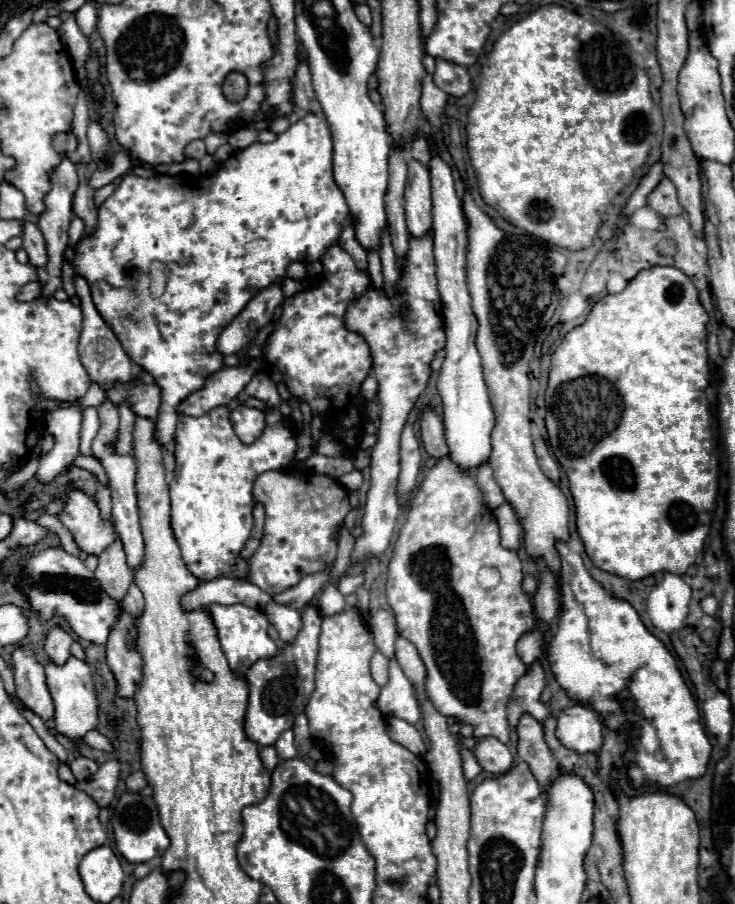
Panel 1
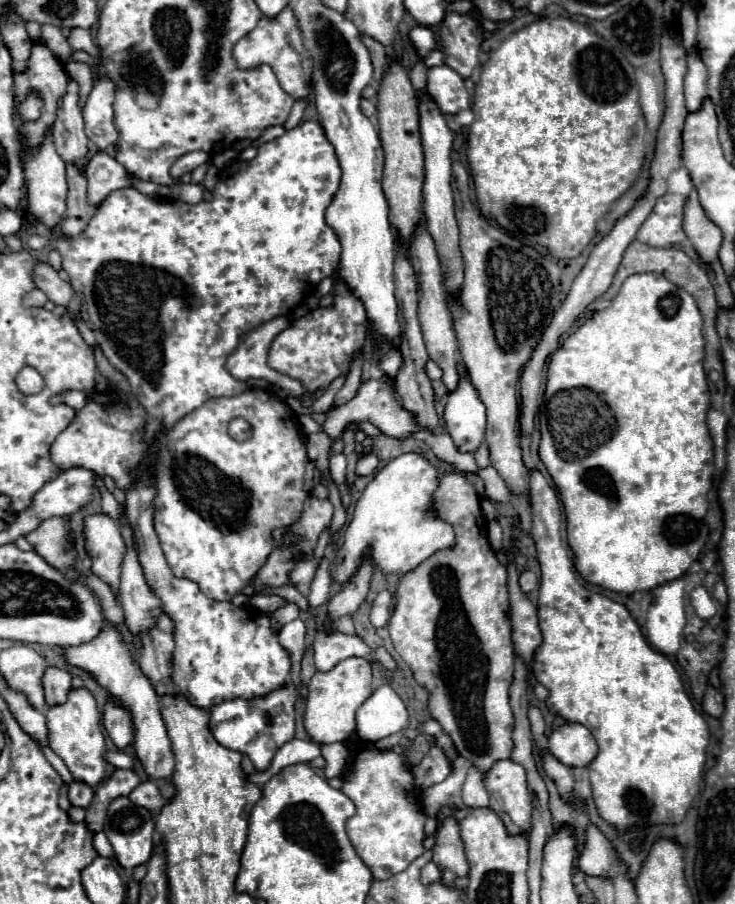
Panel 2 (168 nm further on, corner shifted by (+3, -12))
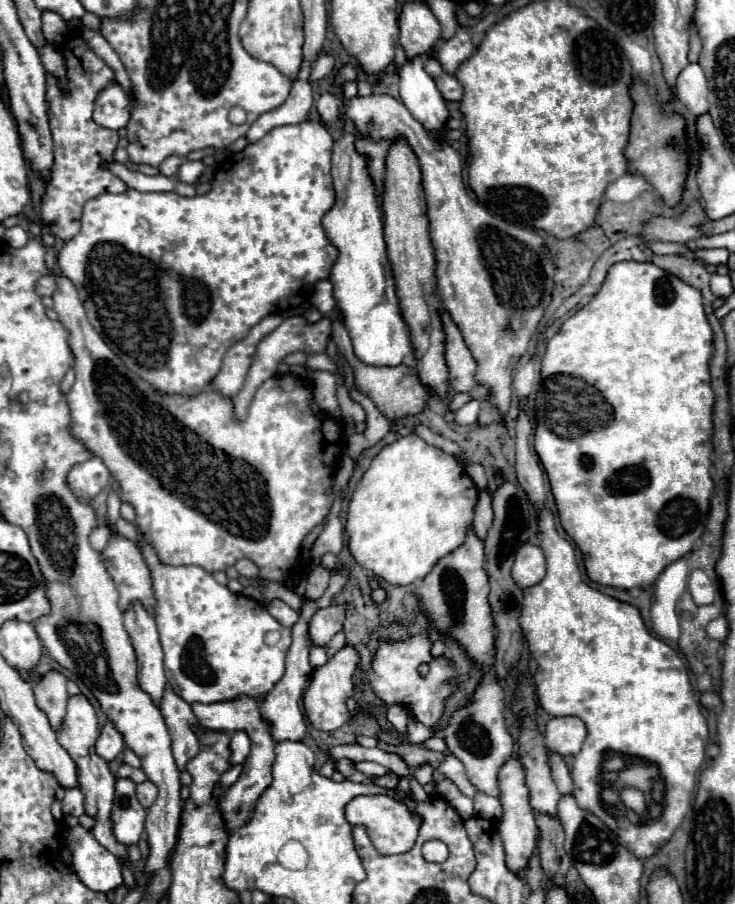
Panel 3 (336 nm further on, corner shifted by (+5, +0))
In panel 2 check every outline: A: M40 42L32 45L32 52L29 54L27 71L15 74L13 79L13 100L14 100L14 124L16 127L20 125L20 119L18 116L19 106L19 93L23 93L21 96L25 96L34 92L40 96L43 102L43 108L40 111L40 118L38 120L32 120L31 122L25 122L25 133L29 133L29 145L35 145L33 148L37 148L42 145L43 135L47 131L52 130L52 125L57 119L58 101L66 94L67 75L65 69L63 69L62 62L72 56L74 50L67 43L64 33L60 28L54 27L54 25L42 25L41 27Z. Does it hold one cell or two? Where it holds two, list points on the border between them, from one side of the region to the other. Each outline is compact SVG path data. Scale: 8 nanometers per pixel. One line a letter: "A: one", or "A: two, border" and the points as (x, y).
A: two, border (40, 42), (51, 51), (61, 62)

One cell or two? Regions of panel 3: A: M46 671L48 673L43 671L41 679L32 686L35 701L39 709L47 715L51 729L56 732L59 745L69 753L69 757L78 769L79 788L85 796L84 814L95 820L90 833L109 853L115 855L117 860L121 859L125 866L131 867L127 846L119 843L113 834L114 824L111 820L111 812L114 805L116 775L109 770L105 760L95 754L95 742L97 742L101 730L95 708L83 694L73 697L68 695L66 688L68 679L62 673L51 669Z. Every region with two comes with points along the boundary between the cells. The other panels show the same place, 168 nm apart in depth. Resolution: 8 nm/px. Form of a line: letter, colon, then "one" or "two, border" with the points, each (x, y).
A: two, border (70, 697), (66, 703), (62, 722), (56, 731)

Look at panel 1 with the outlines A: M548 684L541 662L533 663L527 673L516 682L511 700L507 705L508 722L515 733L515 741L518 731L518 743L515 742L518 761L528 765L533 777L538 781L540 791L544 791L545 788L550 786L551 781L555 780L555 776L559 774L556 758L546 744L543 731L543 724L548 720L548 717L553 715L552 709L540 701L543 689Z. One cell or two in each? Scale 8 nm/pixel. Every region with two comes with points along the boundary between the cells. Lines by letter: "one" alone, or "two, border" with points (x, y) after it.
A: two, border (542, 724), (533, 716), (522, 714), (516, 720), (513, 730)

